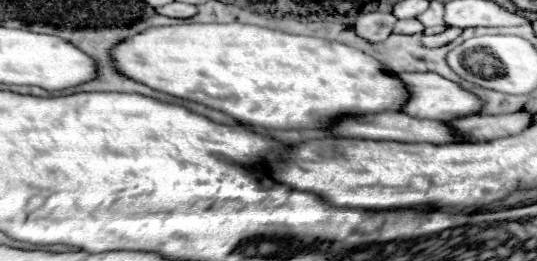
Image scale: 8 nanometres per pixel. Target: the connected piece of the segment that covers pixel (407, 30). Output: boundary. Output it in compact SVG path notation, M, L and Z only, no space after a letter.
M398 20L394 26L396 34L420 34L424 32L424 24L420 20Z

